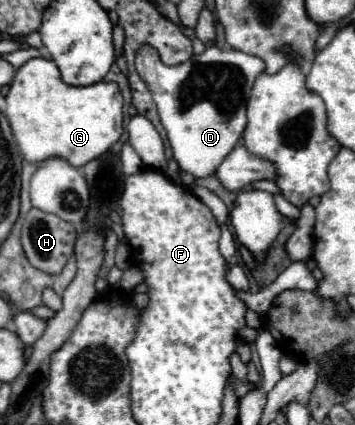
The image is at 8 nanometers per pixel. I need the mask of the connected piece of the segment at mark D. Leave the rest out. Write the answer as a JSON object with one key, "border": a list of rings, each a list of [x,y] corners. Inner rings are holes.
{"border":[[[143,46],[137,52],[135,68],[153,94],[179,168],[193,178],[213,176],[245,130],[247,98],[255,76],[265,70],[265,62],[241,50],[209,46],[203,54],[191,56],[183,64],[165,66],[153,48]]]}

